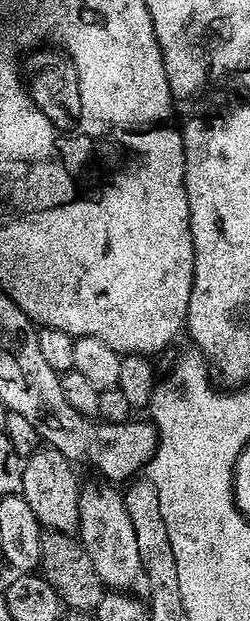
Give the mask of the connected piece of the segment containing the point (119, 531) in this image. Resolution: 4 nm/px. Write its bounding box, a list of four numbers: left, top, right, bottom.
[76,483,149,597]

